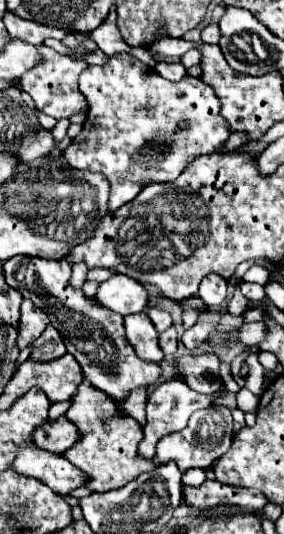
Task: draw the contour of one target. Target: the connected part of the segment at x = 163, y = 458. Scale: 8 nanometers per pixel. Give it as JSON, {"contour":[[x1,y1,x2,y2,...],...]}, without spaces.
{"contour":[[211,405,207,409,201,409,197,413,191,415,187,427,183,429,183,433,173,433,167,435,165,439,161,439,157,443,157,463,177,463,177,467,185,473,187,469,199,467,199,469,207,469,215,459,219,459,223,453,229,451,231,441,233,441,233,417,231,411,227,407,221,405]]}

